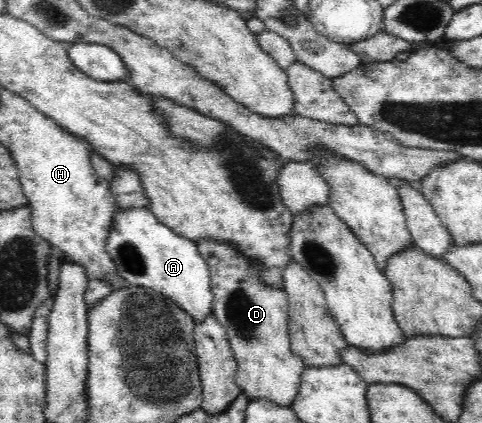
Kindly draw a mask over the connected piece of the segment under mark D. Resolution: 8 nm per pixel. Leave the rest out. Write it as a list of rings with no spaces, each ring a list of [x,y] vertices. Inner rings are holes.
[[[208,236],[195,242],[210,270],[213,314],[225,328],[237,361],[237,385],[249,400],[265,398],[289,407],[298,396],[305,363],[293,352],[290,343],[285,288],[265,283],[263,263],[245,257],[232,242]]]

